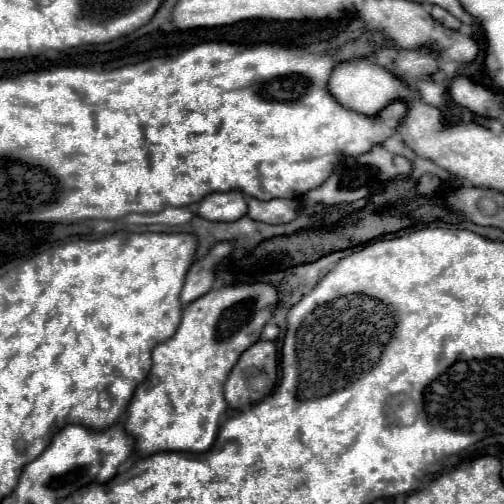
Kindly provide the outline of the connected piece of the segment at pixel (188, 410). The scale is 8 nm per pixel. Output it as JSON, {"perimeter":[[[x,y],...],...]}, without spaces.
{"perimeter":[[[236,282],[230,286],[220,286],[216,290],[210,290],[208,294],[200,296],[198,300],[190,302],[184,308],[182,322],[176,334],[154,348],[152,370],[148,378],[136,388],[134,398],[128,406],[128,418],[124,422],[124,428],[128,430],[128,434],[136,438],[136,450],[142,456],[164,452],[164,450],[204,452],[208,450],[208,446],[212,446],[218,432],[218,418],[228,408],[224,398],[224,382],[232,366],[238,362],[240,354],[248,346],[260,340],[262,328],[272,318],[276,306],[278,306],[278,290],[274,284]]]}

